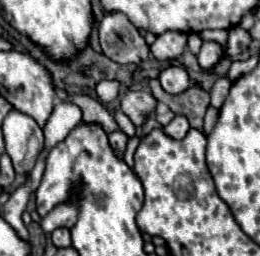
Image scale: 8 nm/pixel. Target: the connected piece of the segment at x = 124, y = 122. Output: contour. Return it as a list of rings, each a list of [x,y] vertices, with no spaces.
[[[115,109],[115,111],[113,111],[113,119],[117,121],[117,125],[119,125],[119,129],[121,129],[123,133],[127,133],[129,137],[135,135],[135,127],[133,127],[131,119],[129,119],[121,109]]]

